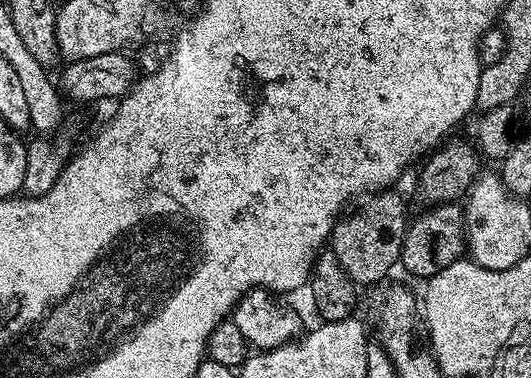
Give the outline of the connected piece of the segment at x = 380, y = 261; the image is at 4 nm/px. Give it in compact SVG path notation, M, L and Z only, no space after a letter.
M385 189L369 194L357 211L349 210L332 227L330 249L338 257L338 265L346 269L352 282L357 285L379 285L385 282L391 276L388 274L391 273L392 266L400 263L400 250L404 244L404 232L408 229L410 214L404 208L403 197L394 192L395 190Z

